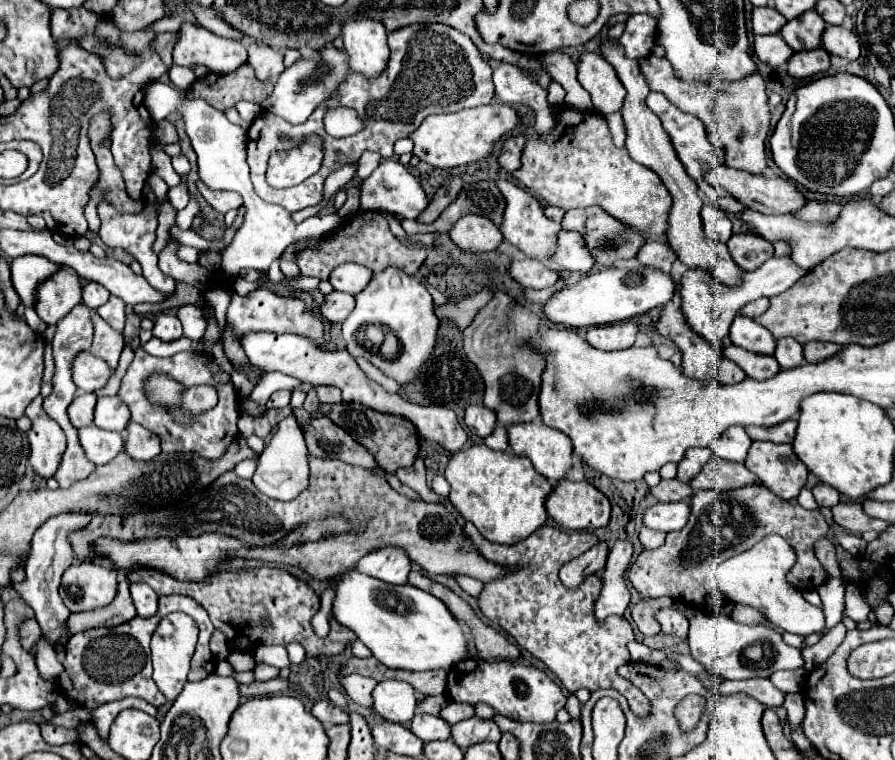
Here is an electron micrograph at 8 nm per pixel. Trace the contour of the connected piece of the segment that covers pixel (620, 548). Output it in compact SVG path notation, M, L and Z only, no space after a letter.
M619 540L609 552L607 564L601 574L601 592L595 600L595 620L599 624L605 622L611 614L623 614L629 606L629 590L625 584L625 570L629 566L633 554L633 546L625 540Z

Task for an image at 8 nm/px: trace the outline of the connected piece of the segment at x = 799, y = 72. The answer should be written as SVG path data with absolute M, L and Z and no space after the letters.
M819 46L815 50L801 50L789 58L789 76L809 78L829 70L829 54Z

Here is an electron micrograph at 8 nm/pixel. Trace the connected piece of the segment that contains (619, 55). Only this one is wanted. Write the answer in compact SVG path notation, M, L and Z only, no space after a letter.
M607 38L601 42L601 56L615 68L619 80L623 82L625 90L627 90L627 96L625 96L625 102L623 102L623 118L625 118L625 128L627 128L627 142L625 142L625 148L629 150L629 156L651 168L665 184L665 188L669 190L671 198L673 198L673 206L669 210L669 230L667 230L667 240L671 244L671 248L677 252L677 258L687 266L687 268L707 268L715 280L719 280L719 284L739 284L739 278L735 276L735 272L741 272L739 266L733 264L731 256L729 256L729 250L725 244L721 242L715 242L715 240L707 240L707 234L703 232L703 226L701 226L701 206L703 206L703 200L699 196L699 188L695 184L695 180L691 180L683 168L683 164L679 162L675 150L673 150L673 144L671 144L671 138L665 134L663 126L661 126L661 120L647 108L645 104L645 98L647 94L651 92L645 76L641 74L641 68L639 68L639 62L637 60L631 60L625 56L625 50L619 46L619 42Z

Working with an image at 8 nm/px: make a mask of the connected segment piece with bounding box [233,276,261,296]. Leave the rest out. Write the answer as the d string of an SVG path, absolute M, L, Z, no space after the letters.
M236 277L233 283L234 290L241 296L248 294L251 291L261 287L259 282L249 282L241 277Z

